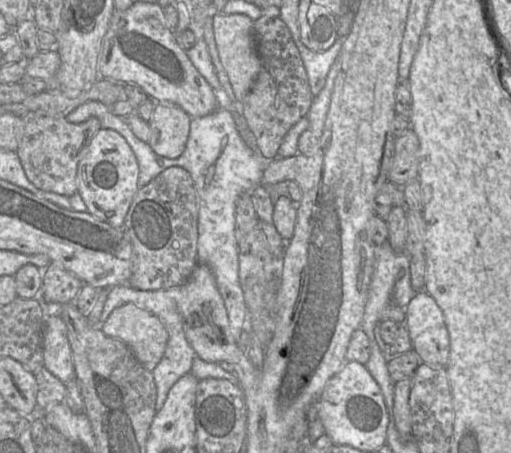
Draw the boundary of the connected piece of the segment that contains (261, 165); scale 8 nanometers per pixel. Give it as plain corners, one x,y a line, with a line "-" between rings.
88,101
76,107
66,119
77,124
90,117
98,118
101,128
113,129
126,139
139,166
138,189
172,166
182,167
190,173
198,195
198,263
208,266
214,274
217,288
224,300
232,335
237,342
244,329
248,309
239,281
238,245
235,234
236,204
242,193
252,193
257,186
263,184
265,168
273,159
264,158
260,153
250,149
239,135
232,114
220,106
206,116
191,119
185,150
174,159
157,155
148,142
134,135
130,125
122,117
115,116
108,106
99,101

